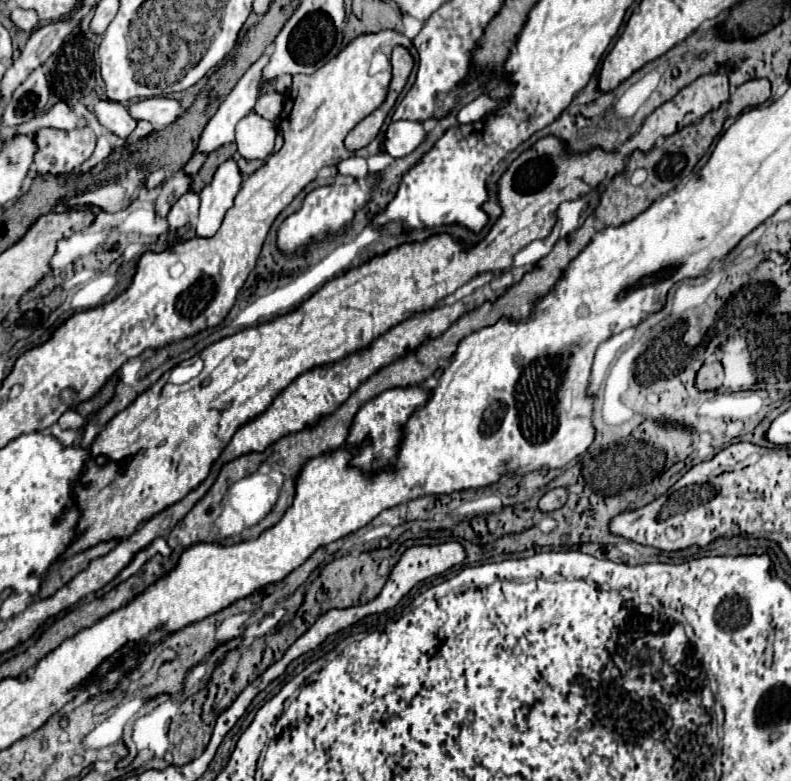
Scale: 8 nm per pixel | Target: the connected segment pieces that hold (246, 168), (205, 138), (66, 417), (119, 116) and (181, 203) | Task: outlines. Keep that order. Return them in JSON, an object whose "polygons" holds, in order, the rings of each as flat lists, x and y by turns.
{"polygons":[[[239,158,237,160,237,166,239,166,239,170,241,170,241,174,245,174,245,176,249,176,249,174,253,174,257,168,261,168,265,164,265,160,245,160,245,158]],[[271,46,265,50,265,54,243,74,243,78,235,84,235,88,229,92,229,96,221,102,215,116,207,122,207,126,201,132,197,152,209,156,213,150,231,144,235,140,235,126,241,118,245,118,249,112,253,112,253,106,259,98,259,84,261,84,261,70,263,64,267,64,271,56]],[[68,409,58,420,58,425,62,430,78,430,84,427,85,418,74,409]],[[99,100,93,106,97,118,109,132,119,136,121,140,127,140,127,136,137,128,137,122,129,116,127,108,123,104,115,104,111,100]],[[187,192,183,194,171,208,167,222,169,222,169,230,175,232,177,228,183,228,185,224,193,224,197,220,197,212,199,212,199,194,195,192]]]}

